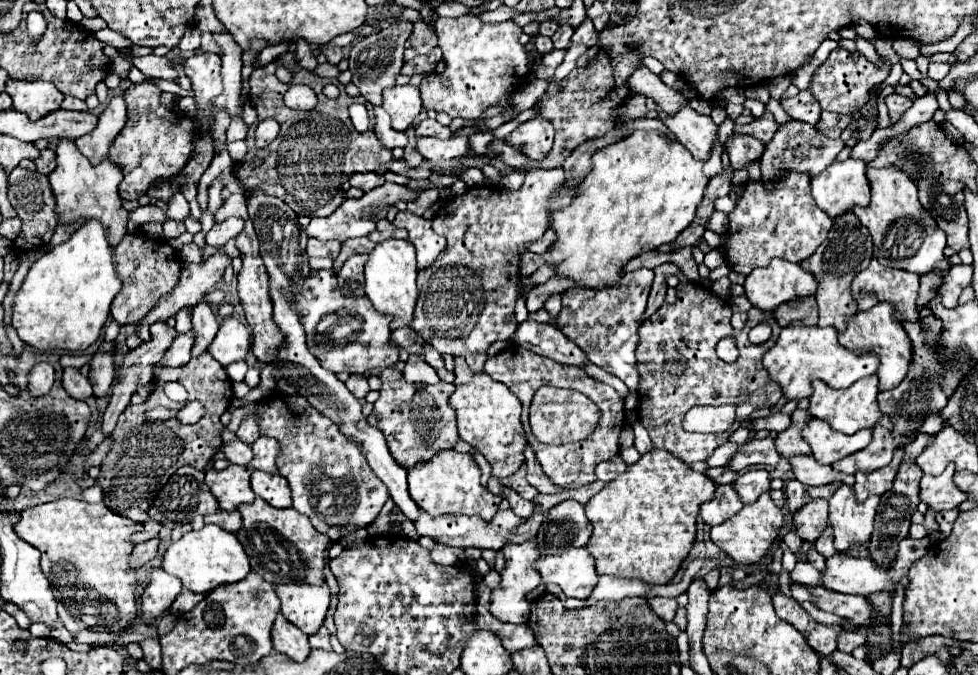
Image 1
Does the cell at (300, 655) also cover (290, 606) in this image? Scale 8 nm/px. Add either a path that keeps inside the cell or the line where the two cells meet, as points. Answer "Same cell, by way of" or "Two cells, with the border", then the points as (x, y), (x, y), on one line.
Two cells, with the border (280, 612), (287, 621), (296, 625), (308, 636)

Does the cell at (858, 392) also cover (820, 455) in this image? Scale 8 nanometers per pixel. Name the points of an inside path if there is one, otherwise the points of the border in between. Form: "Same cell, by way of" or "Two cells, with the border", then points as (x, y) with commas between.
Two cells, with the border (814, 418), (828, 421), (833, 429), (847, 435), (854, 435), (857, 431), (866, 428), (872, 429)

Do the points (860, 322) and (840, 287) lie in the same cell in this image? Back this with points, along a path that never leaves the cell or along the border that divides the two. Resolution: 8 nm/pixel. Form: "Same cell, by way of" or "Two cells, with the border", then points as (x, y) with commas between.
Two cells, with the border (838, 332), (844, 331), (848, 318), (851, 317), (852, 314), (855, 314), (858, 310)

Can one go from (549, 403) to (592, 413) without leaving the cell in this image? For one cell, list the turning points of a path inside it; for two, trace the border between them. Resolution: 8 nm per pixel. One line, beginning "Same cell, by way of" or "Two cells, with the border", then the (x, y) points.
Same cell, by way of (571, 406)

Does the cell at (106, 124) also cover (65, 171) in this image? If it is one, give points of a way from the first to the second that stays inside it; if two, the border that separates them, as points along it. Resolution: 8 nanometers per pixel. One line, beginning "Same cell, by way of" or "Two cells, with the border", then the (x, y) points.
Two cells, with the border (75, 140), (79, 151), (92, 164), (100, 163), (108, 156)

